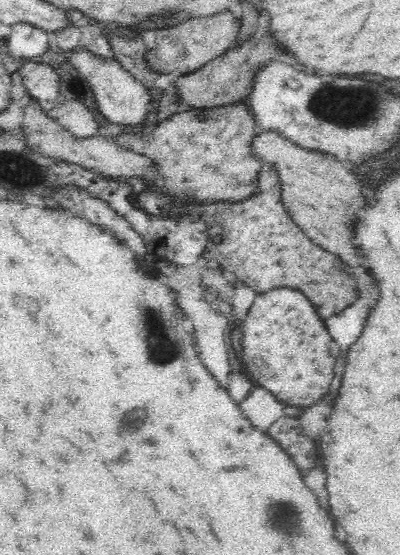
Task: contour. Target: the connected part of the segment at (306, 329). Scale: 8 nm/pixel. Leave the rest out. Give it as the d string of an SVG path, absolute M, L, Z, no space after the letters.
M273 289L257 295L243 325L243 359L259 385L269 389L281 403L301 407L315 405L333 379L339 345L327 333L313 303L295 289Z

